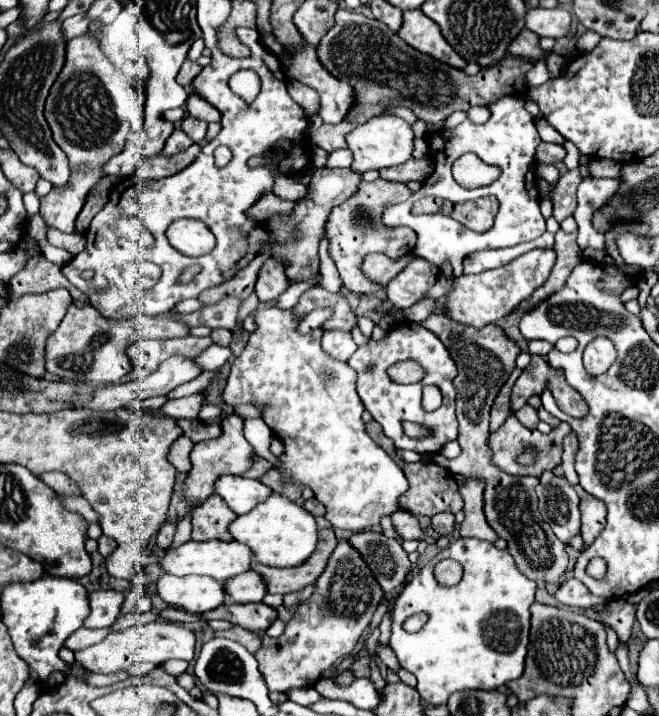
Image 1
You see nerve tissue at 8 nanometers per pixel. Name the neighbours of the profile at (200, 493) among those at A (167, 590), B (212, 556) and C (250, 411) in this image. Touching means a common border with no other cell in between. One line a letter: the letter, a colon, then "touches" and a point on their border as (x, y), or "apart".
A: apart
B: apart
C: touches (238, 416)

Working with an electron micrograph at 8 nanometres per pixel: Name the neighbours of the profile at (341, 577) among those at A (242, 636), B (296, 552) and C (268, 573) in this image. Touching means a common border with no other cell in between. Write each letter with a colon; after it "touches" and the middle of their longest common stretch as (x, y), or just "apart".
A: touches (260, 644)
B: apart
C: touches (327, 563)

